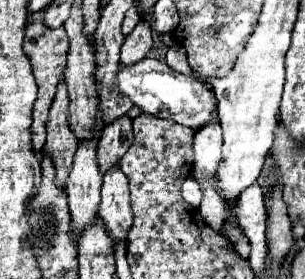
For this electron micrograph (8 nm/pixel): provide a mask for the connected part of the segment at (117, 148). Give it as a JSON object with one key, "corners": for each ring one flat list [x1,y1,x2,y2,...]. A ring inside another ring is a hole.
{"corners":[[120,116,108,122,98,142,98,164,102,166,102,170,106,170,106,166,114,166,114,162,118,162,122,154,130,148,130,142,132,120,128,116]]}

